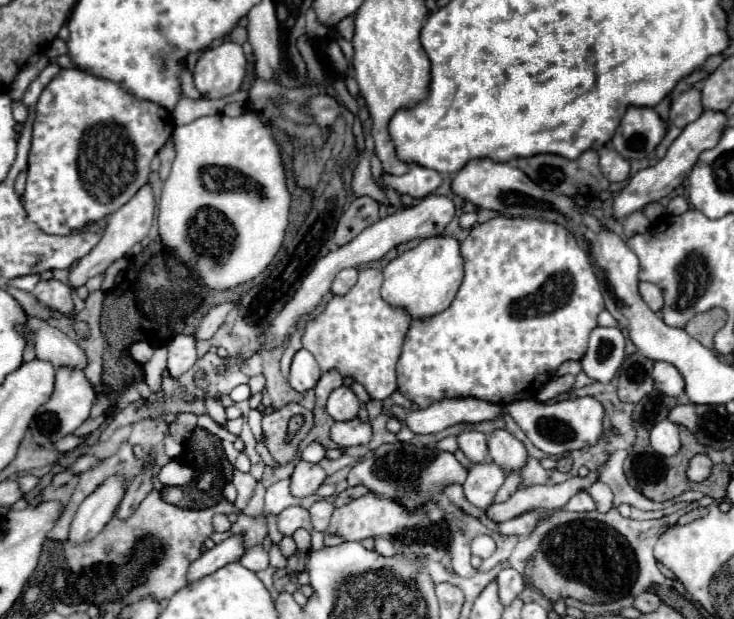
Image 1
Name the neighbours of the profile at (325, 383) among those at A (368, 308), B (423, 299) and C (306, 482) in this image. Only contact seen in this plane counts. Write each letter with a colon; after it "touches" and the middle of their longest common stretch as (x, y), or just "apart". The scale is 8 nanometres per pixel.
A: touches (334, 368)
B: apart
C: apart

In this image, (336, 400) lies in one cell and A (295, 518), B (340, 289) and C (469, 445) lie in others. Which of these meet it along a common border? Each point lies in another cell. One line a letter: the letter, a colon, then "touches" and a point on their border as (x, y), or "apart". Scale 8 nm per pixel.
A: apart
B: apart
C: apart

